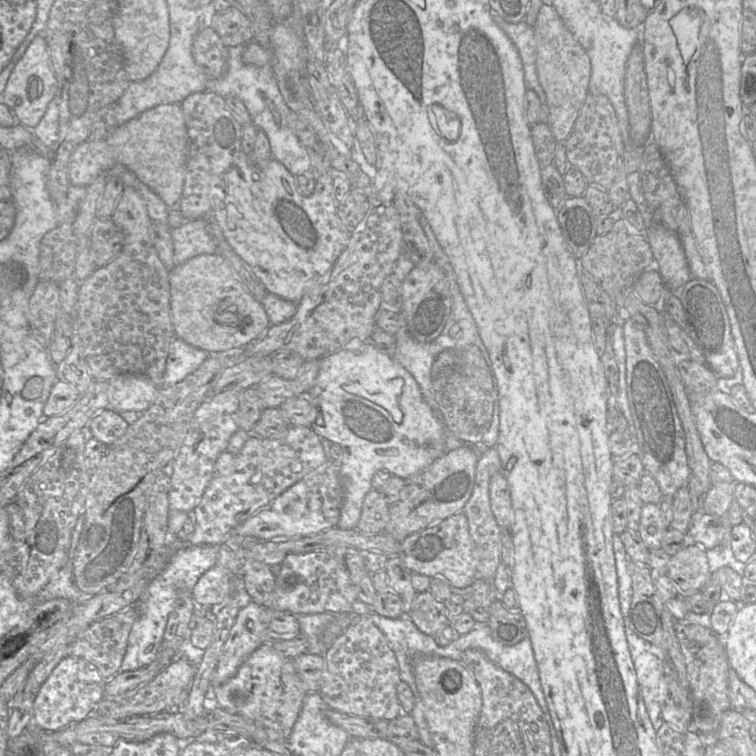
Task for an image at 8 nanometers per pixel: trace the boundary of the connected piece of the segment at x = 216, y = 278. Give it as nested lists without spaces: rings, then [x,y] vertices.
[[[221,254],[198,255],[168,270],[175,337],[215,354],[245,348],[269,328],[270,322],[262,303],[248,292]]]

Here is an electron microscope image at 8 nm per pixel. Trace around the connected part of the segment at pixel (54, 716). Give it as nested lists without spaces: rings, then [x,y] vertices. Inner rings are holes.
[[[64,658],[41,685],[33,700],[33,723],[45,732],[56,732],[79,722],[95,711],[96,705],[104,698],[106,680],[98,669],[83,658]]]

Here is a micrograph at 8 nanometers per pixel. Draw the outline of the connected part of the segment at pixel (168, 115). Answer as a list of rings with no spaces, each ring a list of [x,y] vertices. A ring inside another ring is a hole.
[[[166,104],[112,128],[103,142],[85,141],[72,153],[68,177],[73,186],[87,187],[102,172],[123,165],[168,207],[177,207],[183,192],[188,159],[188,134],[181,105]]]

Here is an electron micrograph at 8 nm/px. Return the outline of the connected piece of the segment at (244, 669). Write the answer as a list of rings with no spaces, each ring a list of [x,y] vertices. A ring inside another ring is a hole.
[[[270,642],[263,643],[239,667],[235,676],[211,687],[210,705],[239,715],[264,727],[270,735],[287,740],[299,717],[307,692],[292,659],[284,657]]]

